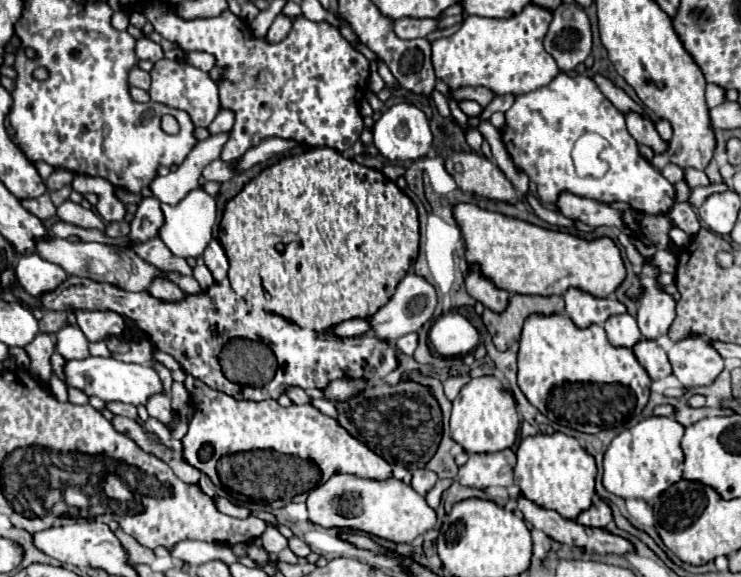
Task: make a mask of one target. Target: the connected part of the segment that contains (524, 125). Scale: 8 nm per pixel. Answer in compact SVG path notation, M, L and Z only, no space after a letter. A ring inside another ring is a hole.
M558 73L550 85L518 95L514 105L504 115L506 125L500 131L504 147L516 169L526 173L530 181L538 185L538 195L544 203L556 205L562 193L574 193L600 203L624 201L636 211L650 215L666 215L672 209L674 185L640 155L638 143L626 129L624 113L602 95L590 77ZM584 133L600 133L610 141L610 147L602 153L610 171L602 179L578 177L576 173L570 153L576 139Z

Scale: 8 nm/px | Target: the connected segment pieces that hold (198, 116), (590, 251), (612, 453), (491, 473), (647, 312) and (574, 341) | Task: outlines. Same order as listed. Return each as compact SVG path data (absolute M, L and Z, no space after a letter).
M163 58L154 63L150 77L152 77L152 87L148 91L150 99L164 103L168 107L186 111L196 127L208 127L218 115L220 111L218 85L208 77L208 73L188 65L186 61L170 61L170 59Z
M470 203L454 205L452 213L462 233L468 267L478 263L482 277L512 295L550 297L564 295L570 287L576 287L594 297L608 297L626 277L620 249L608 237L584 241L570 233L542 229L502 213L484 211Z
M648 417L638 425L622 431L612 439L604 453L604 477L602 485L606 491L622 499L650 501L664 493L670 485L682 479L682 439L684 427L674 417Z
M512 449L498 453L474 453L468 457L466 465L460 467L456 481L466 487L488 487L512 485L512 469L516 465L516 455Z
M644 265L638 275L640 285L644 287L644 293L640 297L636 319L644 339L650 339L650 341L656 341L658 337L666 335L676 317L676 301L658 287L656 283L658 273L660 271L656 267Z
M566 313L530 315L524 323L518 349L518 387L542 415L558 425L582 433L628 425L642 415L650 383L632 349L610 345L600 325L578 329Z

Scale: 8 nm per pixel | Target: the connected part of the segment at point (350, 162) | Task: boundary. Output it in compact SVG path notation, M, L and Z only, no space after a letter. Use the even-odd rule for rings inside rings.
M312 147L270 165L258 177L248 181L244 189L226 203L218 241L224 247L230 263L230 283L214 283L194 297L184 295L182 301L158 301L148 291L130 293L110 283L98 283L84 277L68 277L56 291L44 293L40 297L40 303L46 309L54 311L90 309L114 311L122 317L128 317L140 331L148 335L150 343L158 351L172 355L186 375L192 375L206 383L210 389L222 391L234 399L278 399L290 387L322 389L324 385L340 377L366 377L376 383L386 373L396 369L396 351L390 349L386 341L380 341L376 337L342 339L326 333L324 329L332 329L334 325L348 319L368 319L382 305L386 305L396 285L402 281L402 277L408 273L410 265L418 257L418 237L420 229L416 207L396 187L394 181L390 181L382 171L368 169L354 159L344 159L330 147ZM230 337L250 337L270 345L270 349L278 357L278 373L270 383L254 389L248 385L230 383L226 377L222 377L218 365L218 349L222 349L222 341L228 341Z

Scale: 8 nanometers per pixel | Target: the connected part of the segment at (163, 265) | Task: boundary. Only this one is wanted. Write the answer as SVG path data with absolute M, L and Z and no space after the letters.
M154 237L152 241L140 243L132 247L138 257L142 257L144 261L148 261L150 265L162 269L162 271L174 271L174 273L182 273L182 275L190 275L192 267L186 263L186 259L174 257L170 253L170 249L166 249L166 245L162 245L160 237Z

